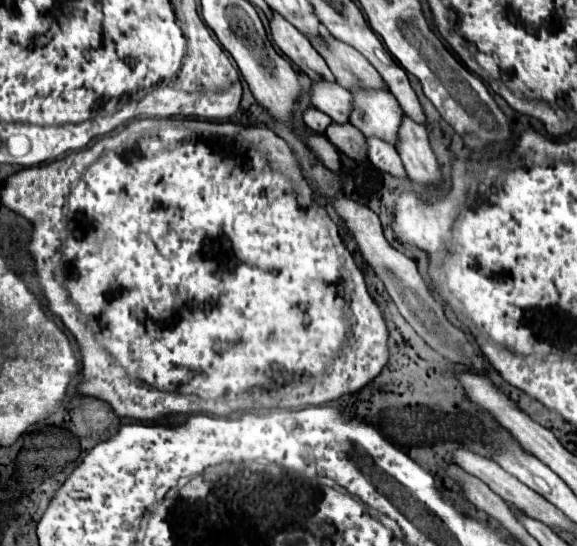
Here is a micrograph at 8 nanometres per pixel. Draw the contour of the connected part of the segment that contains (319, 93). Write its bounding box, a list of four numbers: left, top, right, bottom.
[308,78,348,122]

